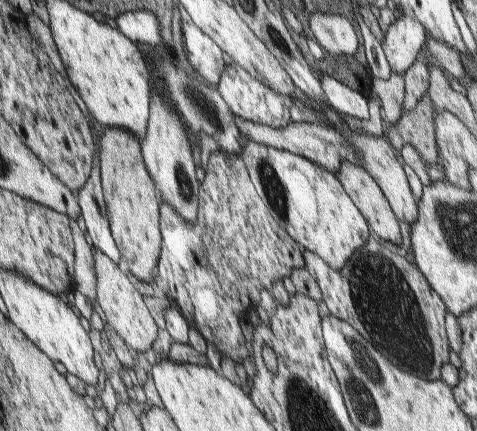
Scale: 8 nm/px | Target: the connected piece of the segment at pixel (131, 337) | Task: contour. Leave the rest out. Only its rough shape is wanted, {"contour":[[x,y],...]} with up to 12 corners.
{"contour":[[95,248],[97,302],[130,349],[153,350],[160,328],[145,296]]}

